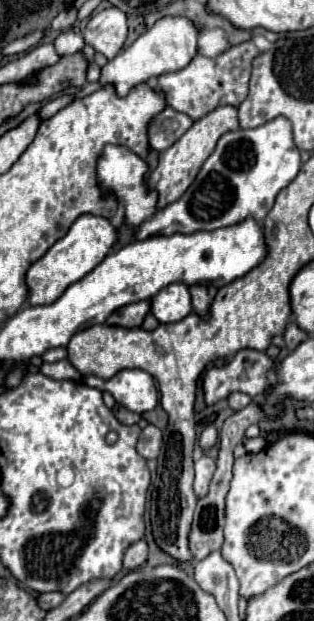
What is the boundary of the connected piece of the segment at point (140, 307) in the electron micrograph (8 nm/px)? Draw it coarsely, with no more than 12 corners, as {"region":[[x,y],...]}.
{"region":[[149,301],[129,303],[105,323],[141,327],[149,313]]}

